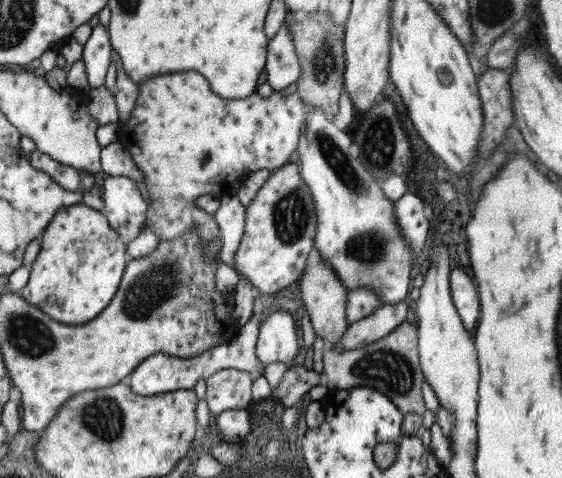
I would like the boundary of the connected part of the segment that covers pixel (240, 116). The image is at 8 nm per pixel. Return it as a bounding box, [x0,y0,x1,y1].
[124,71,313,259]

